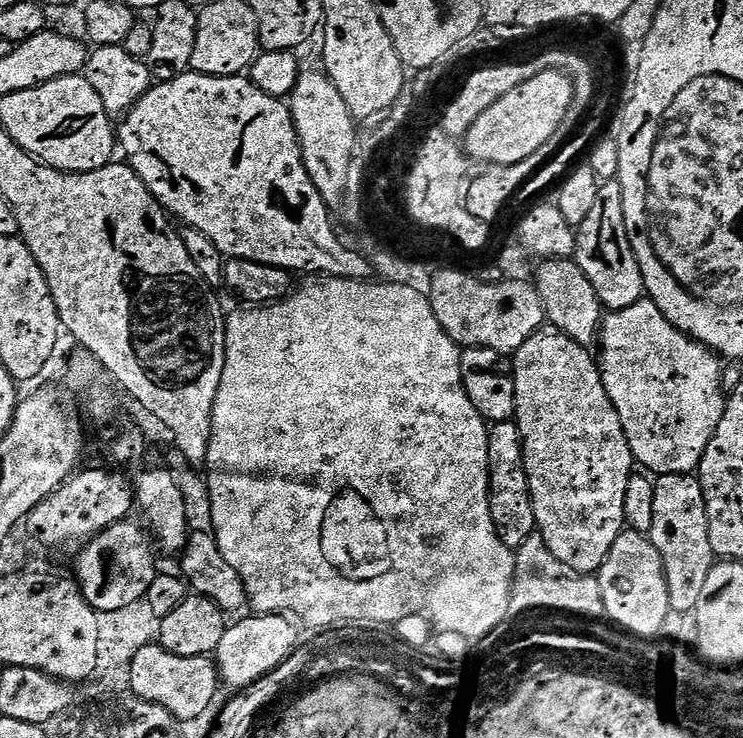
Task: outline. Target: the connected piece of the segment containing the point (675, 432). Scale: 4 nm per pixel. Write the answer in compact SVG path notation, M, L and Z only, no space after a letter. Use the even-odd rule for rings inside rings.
M647 298L634 302L634 306L626 306L626 310L608 312L603 317L598 333L598 363L600 365L600 377L602 386L606 386L606 394L610 394L610 402L614 402L614 410L618 410L618 418L622 418L622 430L626 430L626 442L632 451L632 459L640 464L649 473L656 472L657 477L670 474L692 474L699 469L700 460L704 457L706 446L710 446L710 438L714 438L714 430L718 430L718 422L722 422L726 392L720 389L720 364L715 352L701 346L696 340L690 340L686 334L679 332L666 318L662 318L662 310L654 306L654 302Z

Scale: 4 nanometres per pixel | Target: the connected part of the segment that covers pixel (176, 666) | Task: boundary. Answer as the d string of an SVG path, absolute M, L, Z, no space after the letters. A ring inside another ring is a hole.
M159 643L138 650L134 666L130 666L130 691L143 700L162 706L181 722L199 721L216 696L216 687L221 687L221 674L215 659L207 656L182 658L170 654Z

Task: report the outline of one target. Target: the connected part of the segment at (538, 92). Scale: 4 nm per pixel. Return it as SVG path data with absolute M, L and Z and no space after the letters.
M543 72L530 78L530 82L522 82L516 90L510 90L506 98L498 98L498 102L494 102L494 106L490 106L474 126L470 126L468 135L462 140L467 155L481 160L484 166L522 162L545 146L558 130L571 94L572 82L562 72Z

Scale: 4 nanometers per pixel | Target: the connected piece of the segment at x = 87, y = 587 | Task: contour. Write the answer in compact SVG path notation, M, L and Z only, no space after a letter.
M132 518L118 521L114 526L102 530L102 534L95 536L75 553L74 579L86 602L97 612L122 610L122 606L130 606L130 602L145 599L150 590L150 582L154 582L158 575L153 541L149 533L143 527L140 529L134 521Z

